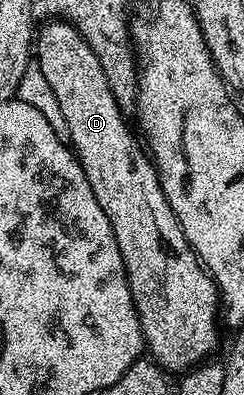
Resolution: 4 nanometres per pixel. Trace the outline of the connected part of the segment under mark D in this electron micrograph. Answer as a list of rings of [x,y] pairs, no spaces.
[[[46,21],[41,24],[41,27],[42,32],[39,35],[37,32],[36,35],[36,64],[41,73],[44,73],[44,78],[48,81],[49,88],[56,95],[57,104],[60,105],[61,112],[64,113],[64,122],[67,125],[65,138],[68,140],[74,154],[77,155],[78,164],[84,169],[84,177],[88,179],[88,185],[92,185],[92,193],[96,193],[96,201],[100,201],[100,209],[104,209],[104,213],[112,225],[112,233],[116,237],[116,245],[120,245],[120,257],[124,261],[124,269],[128,277],[132,299],[140,317],[145,350],[148,352],[149,358],[157,363],[163,372],[171,373],[170,371],[178,371],[177,373],[185,373],[207,362],[213,356],[210,354],[218,347],[218,323],[220,327],[220,296],[218,287],[215,285],[213,277],[206,272],[206,268],[198,260],[198,254],[188,245],[188,241],[178,224],[176,213],[170,208],[162,192],[162,186],[158,180],[158,168],[155,167],[153,158],[144,150],[143,144],[136,138],[132,127],[132,132],[130,132],[130,127],[126,124],[125,117],[122,116],[125,115],[123,108],[119,107],[116,97],[112,97],[112,89],[108,85],[108,77],[104,77],[104,69],[100,69],[100,61],[96,61],[96,53],[92,53],[88,41],[84,41],[84,37],[80,37],[78,30],[70,23]]]

